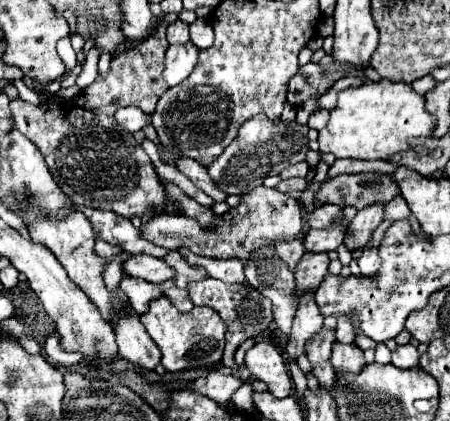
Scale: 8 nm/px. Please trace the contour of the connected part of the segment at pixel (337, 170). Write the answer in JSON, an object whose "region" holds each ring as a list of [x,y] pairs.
{"region":[[[337,159],[333,167],[327,171],[327,179],[343,175],[343,173],[381,172],[393,174],[397,166],[386,161],[351,161],[351,159]]]}

